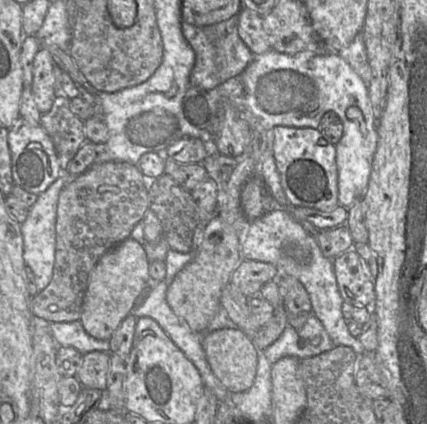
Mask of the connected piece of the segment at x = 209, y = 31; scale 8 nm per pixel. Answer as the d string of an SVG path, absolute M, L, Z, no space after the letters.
M237 16L220 23L198 27L182 23L182 33L195 52L195 65L190 75L190 85L195 88L215 89L228 79L240 76L254 55L238 35Z

